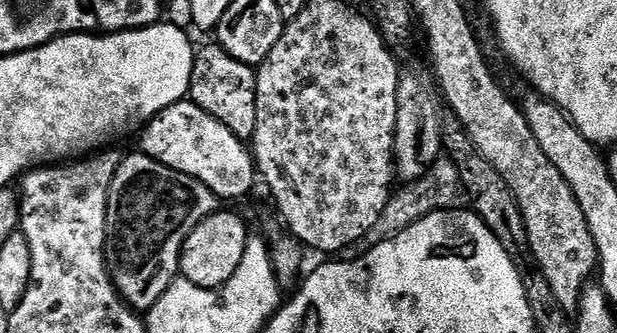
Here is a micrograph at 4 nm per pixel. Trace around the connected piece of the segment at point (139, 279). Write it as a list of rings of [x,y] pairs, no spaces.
[[[140,153],[126,154],[122,158],[107,197],[105,263],[109,267],[109,275],[113,279],[115,289],[134,311],[148,313],[155,301],[159,301],[159,297],[167,293],[181,270],[181,248],[184,247],[187,237],[195,229],[195,225],[199,225],[199,221],[218,210],[217,195],[207,189],[207,185],[175,169],[167,169],[167,165]]]

